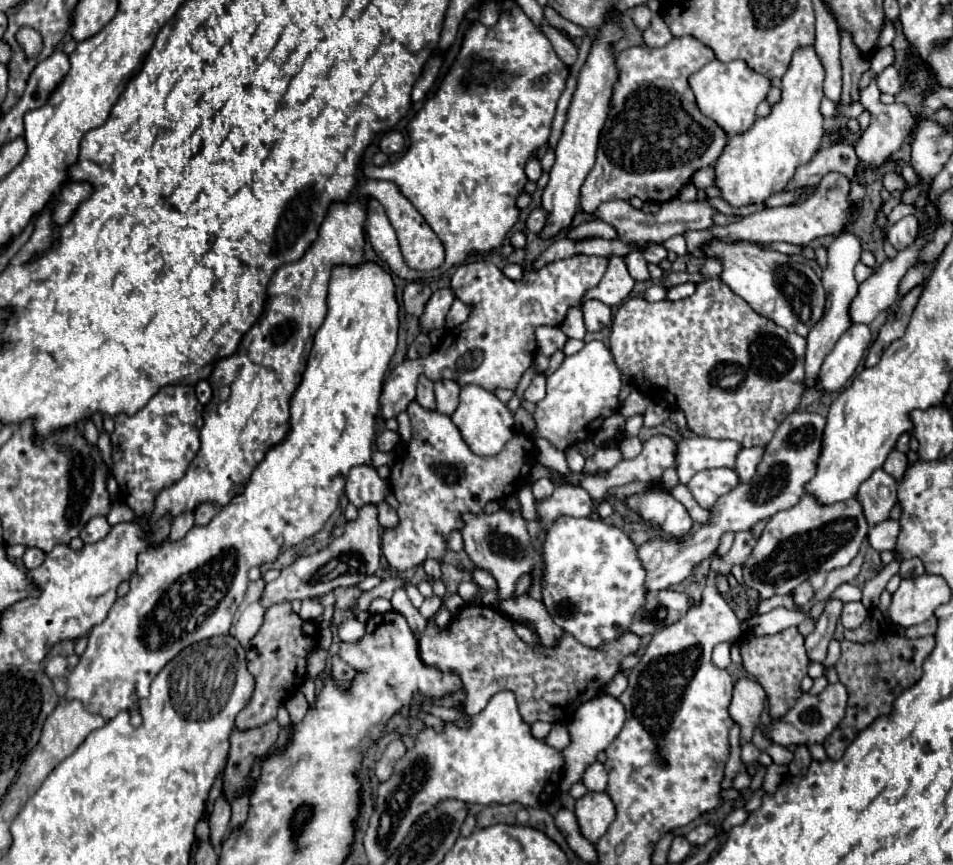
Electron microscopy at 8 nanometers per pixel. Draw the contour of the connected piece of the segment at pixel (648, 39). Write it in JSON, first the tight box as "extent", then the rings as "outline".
{"extent":[643,15,673,47],"outline":[[[653,15],[651,25],[643,31],[643,41],[647,47],[663,47],[673,39],[667,23],[661,19],[661,15]]]}

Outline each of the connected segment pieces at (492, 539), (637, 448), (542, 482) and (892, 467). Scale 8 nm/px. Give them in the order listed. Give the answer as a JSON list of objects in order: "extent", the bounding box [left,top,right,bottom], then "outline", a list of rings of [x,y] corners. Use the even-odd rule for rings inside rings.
[{"extent":[461,497,543,607],"outline":[[[515,497],[507,499],[507,509],[499,509],[493,515],[465,513],[463,523],[465,523],[465,527],[461,529],[461,533],[463,533],[463,541],[465,541],[465,551],[475,561],[477,567],[489,571],[497,579],[499,589],[497,589],[495,607],[499,607],[505,599],[511,597],[511,593],[515,589],[515,581],[519,579],[521,573],[529,571],[529,573],[533,573],[533,577],[543,575],[541,553],[535,551],[529,541],[529,533],[525,529],[525,519],[521,517],[519,501]]]},{"extent":[621,439,643,459],"outline":[[[625,439],[621,443],[621,453],[625,459],[633,459],[641,453],[641,447],[643,447],[643,443],[639,439]]]},{"extent":[533,479,555,501],"outline":[[[539,479],[533,483],[533,497],[535,501],[545,501],[553,493],[555,485],[549,479]]]},{"extent":[883,449,907,481],"outline":[[[893,449],[893,451],[889,453],[883,469],[885,469],[889,475],[893,475],[897,481],[901,481],[901,479],[903,479],[903,473],[905,473],[905,469],[907,469],[907,457],[905,457],[903,453],[899,453],[897,449]]]}]

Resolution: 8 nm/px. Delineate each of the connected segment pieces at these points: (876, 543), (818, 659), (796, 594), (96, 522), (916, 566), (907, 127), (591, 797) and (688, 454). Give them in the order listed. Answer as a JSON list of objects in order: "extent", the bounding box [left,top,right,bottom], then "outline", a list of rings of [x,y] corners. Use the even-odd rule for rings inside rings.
[{"extent":[867,521,899,551],"outline":[[[885,521],[869,529],[867,541],[875,551],[893,551],[899,535],[899,521]]]},{"extent":[805,599,843,663],"outline":[[[831,599],[825,605],[825,611],[817,621],[815,631],[805,637],[805,651],[807,651],[809,663],[823,663],[823,659],[827,657],[827,645],[833,639],[841,609],[843,609],[843,603],[839,599]]]},{"extent":[791,581,813,605],"outline":[[[805,581],[805,583],[801,583],[801,585],[791,593],[791,597],[793,597],[793,601],[795,601],[797,605],[805,605],[805,603],[813,597],[813,589],[811,589],[811,585]]]},{"extent":[79,515,111,543],"outline":[[[99,515],[99,517],[93,517],[81,529],[81,535],[79,537],[81,537],[83,543],[97,543],[97,541],[101,541],[109,533],[109,529],[111,529],[111,525],[107,523],[107,519],[103,515]]]},{"extent":[899,557,925,579],"outline":[[[917,557],[905,559],[901,563],[901,569],[899,569],[901,579],[911,579],[911,577],[917,577],[917,575],[923,575],[923,573],[925,573],[925,567],[923,567],[923,563]]]},{"extent":[855,89,913,167],"outline":[[[869,89],[861,93],[861,99],[859,101],[863,103],[865,109],[871,111],[871,125],[861,133],[861,137],[859,137],[857,145],[855,145],[855,151],[857,151],[859,159],[861,159],[861,167],[873,167],[873,165],[875,167],[881,167],[885,161],[889,161],[891,153],[897,151],[903,145],[905,137],[911,133],[913,115],[901,103],[893,103],[893,105],[879,103],[879,95],[871,95]],[[883,113],[885,113],[885,121],[881,121]]]},{"extent":[575,791,615,845],"outline":[[[589,791],[585,797],[577,799],[575,815],[577,815],[583,837],[595,845],[613,823],[615,805],[607,793]]]},{"extent":[677,437,741,483],"outline":[[[683,437],[677,443],[679,481],[687,483],[695,473],[713,467],[733,467],[741,451],[737,441],[717,441],[707,437]]]}]

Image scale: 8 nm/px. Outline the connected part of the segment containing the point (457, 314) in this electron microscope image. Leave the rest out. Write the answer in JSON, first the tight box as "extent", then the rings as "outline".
{"extent":[445,299,471,327],"outline":[[[455,299],[455,301],[453,301],[453,307],[451,307],[449,315],[447,315],[445,325],[447,325],[447,327],[457,327],[457,325],[465,323],[465,319],[469,317],[469,313],[471,313],[471,307],[469,307],[469,305],[465,305],[463,301]]]}

